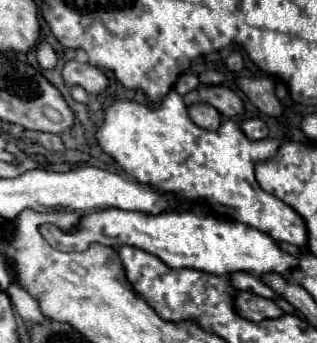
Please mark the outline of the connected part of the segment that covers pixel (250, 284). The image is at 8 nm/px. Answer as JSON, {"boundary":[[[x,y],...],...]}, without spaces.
{"boundary":[[[230,275],[230,285],[238,291],[250,291],[266,299],[276,297],[276,293],[268,285],[264,285],[256,275]]]}

